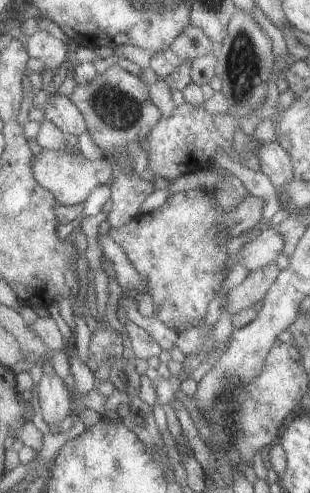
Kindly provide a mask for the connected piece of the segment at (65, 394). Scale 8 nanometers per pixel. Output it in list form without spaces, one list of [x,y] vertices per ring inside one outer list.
[[[43,373],[37,388],[40,410],[47,426],[57,425],[71,415],[72,395],[57,375]]]

